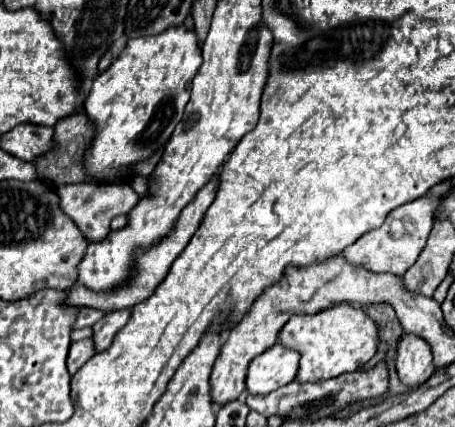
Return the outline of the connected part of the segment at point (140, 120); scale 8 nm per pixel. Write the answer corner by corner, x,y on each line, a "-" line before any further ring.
184,23
168,27
160,35
136,37
126,41
126,47
116,57
116,61
94,79
92,89
84,103
84,111
94,121
96,127
96,137
90,149
86,151
86,171
94,179
110,183
124,179
132,163
150,157
152,153
156,153
158,147
162,147
170,139
174,127
180,123
184,115
184,107
190,99
190,85
200,69
200,63
202,63
200,41
194,29
188,29

